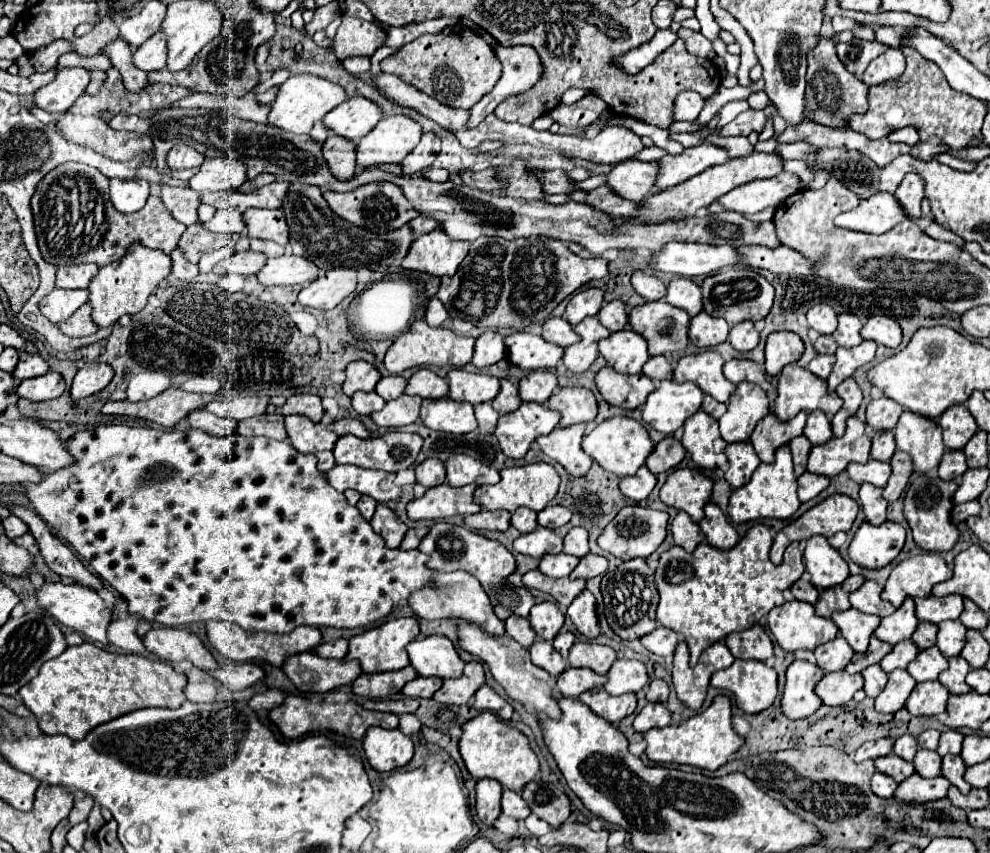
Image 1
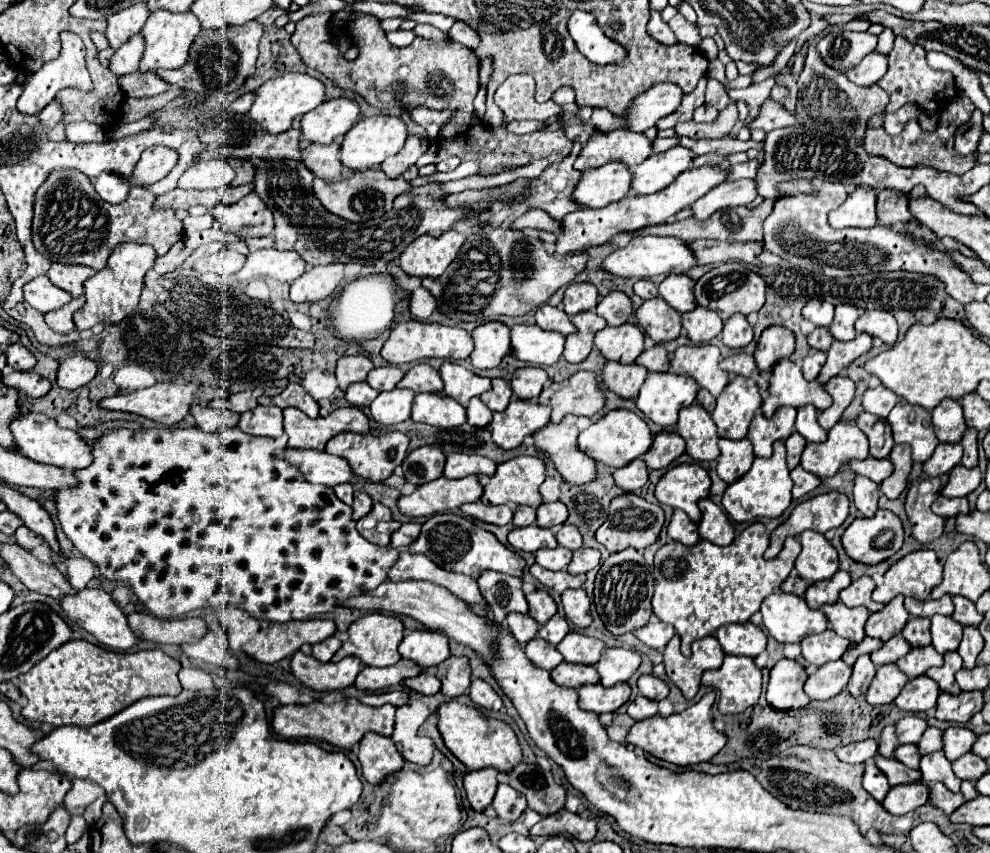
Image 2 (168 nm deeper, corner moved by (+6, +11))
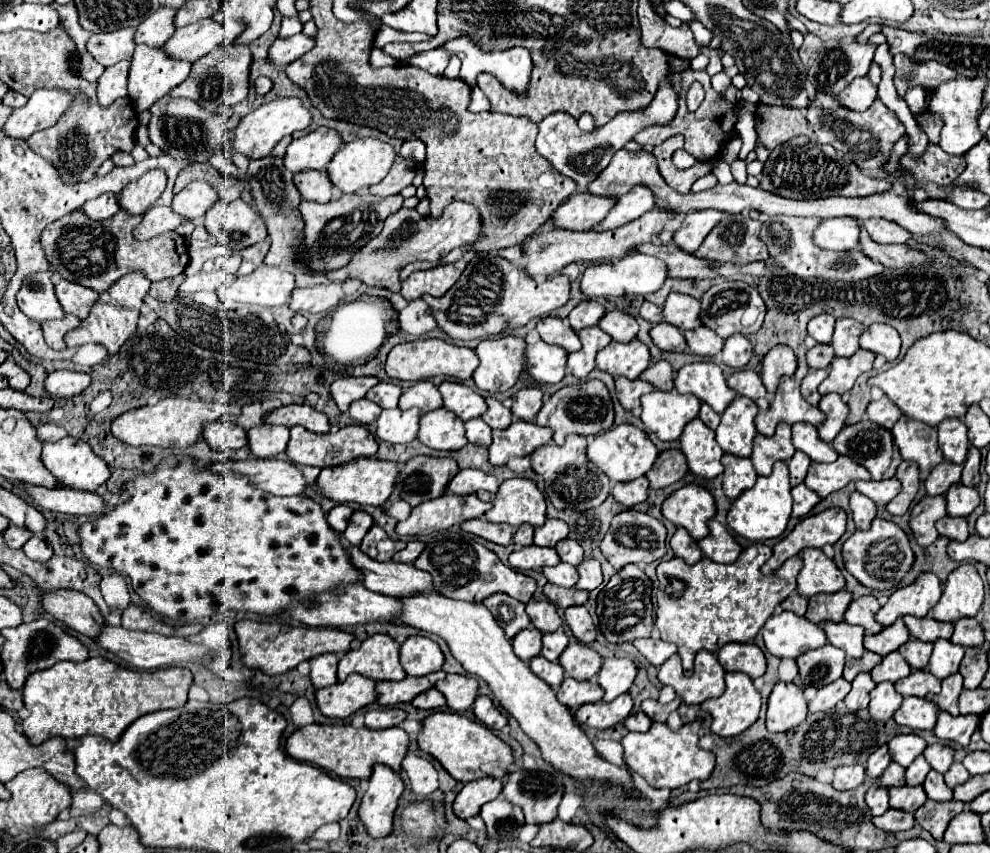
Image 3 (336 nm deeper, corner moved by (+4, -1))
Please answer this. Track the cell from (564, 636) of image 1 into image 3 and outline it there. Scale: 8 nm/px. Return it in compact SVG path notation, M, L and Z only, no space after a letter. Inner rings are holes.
M559 628L555 634L543 634L543 652L541 656L547 658L549 662L557 662L561 652L565 650L569 642L569 636L563 632L563 628Z

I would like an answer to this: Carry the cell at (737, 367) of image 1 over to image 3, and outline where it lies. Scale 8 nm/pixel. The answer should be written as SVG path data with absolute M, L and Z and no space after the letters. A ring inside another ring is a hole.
M739 370L727 380L727 386L731 390L735 390L737 394L751 398L759 406L759 410L767 410L769 408L769 396L767 396L767 390L761 384L761 378L759 378L757 372Z

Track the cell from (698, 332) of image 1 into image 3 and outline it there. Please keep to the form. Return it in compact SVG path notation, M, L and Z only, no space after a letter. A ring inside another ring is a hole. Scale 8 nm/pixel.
M699 326L691 332L685 332L685 338L687 338L689 350L697 356L711 358L723 350L723 340L715 332L711 332L707 326Z

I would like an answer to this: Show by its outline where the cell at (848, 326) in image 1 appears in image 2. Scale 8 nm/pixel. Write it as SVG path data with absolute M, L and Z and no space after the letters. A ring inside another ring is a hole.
M841 304L841 306L835 306L835 318L829 326L831 334L835 340L853 340L857 336L855 332L855 320L857 320L857 308L849 306L849 304Z

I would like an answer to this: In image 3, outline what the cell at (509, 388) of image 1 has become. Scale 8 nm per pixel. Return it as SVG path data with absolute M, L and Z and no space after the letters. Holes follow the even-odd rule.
M487 398L487 412L481 416L493 430L505 430L513 422L513 414L495 398Z

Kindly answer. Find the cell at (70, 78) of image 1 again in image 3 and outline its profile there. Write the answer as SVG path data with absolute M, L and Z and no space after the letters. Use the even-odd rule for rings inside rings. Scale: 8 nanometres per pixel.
M49 88L35 90L23 108L11 112L3 132L11 138L27 140L31 134L51 128L59 116L69 108L71 96L65 92L55 92Z

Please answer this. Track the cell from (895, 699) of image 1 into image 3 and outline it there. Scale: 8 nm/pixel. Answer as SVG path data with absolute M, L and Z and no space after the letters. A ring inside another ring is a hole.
M891 682L877 684L871 690L871 702L869 702L869 714L875 720L889 720L901 706L903 698L895 692Z

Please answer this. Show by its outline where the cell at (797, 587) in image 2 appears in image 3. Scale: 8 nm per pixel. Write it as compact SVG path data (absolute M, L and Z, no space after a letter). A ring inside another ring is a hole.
M791 594L791 596L787 596L787 600L781 602L781 608L783 610L791 610L791 612L803 616L807 612L807 598L803 598L799 594Z

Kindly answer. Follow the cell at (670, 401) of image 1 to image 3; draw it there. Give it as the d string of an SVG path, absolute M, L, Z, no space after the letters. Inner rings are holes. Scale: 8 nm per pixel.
M653 390L641 398L643 424L665 442L677 440L683 432L683 426L691 422L701 408L701 402L691 394L679 394L675 390L661 392Z

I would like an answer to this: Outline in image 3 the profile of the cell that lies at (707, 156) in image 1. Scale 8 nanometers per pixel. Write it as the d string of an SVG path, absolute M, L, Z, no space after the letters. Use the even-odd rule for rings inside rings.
M635 186L631 188L631 192L619 196L615 200L615 206L609 210L609 214L593 226L595 232L603 232L603 230L613 230L619 228L635 218L641 218L645 212L649 212L655 204L655 198L651 194L649 188L643 186Z

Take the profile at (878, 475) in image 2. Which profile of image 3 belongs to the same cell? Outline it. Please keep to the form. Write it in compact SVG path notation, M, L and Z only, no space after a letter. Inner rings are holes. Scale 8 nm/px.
M891 478L891 480L881 480L881 482L875 482L875 480L869 480L869 482L855 482L855 488L857 492L861 492L863 496L871 498L875 504L881 504L885 506L889 500L893 500L893 496L901 490L901 482L897 478Z

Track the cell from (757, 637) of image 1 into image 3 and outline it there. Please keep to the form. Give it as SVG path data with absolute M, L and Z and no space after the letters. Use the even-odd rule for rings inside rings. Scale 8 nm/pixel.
M725 644L719 650L717 660L725 668L725 672L745 672L753 680L763 676L767 668L765 654L755 644Z

